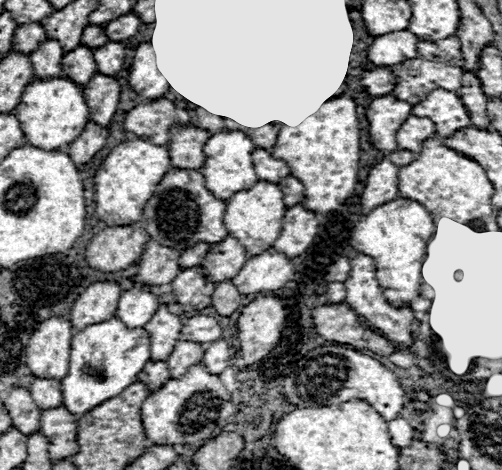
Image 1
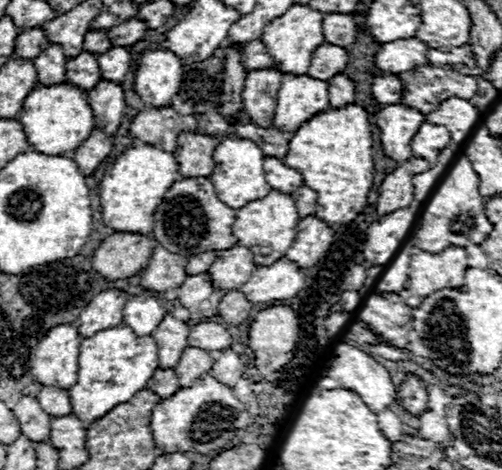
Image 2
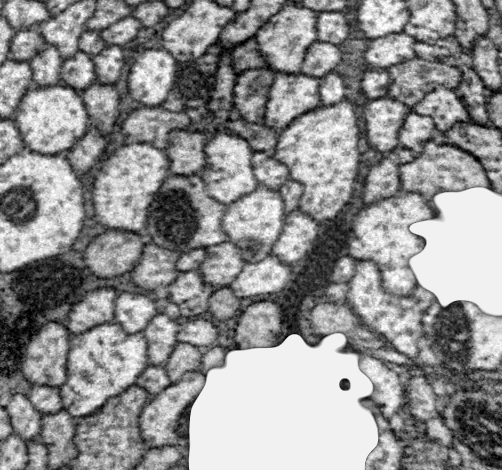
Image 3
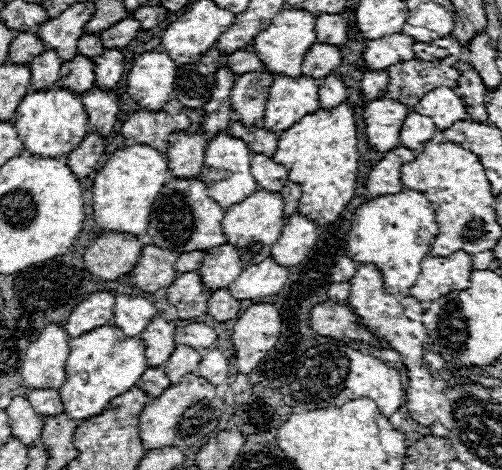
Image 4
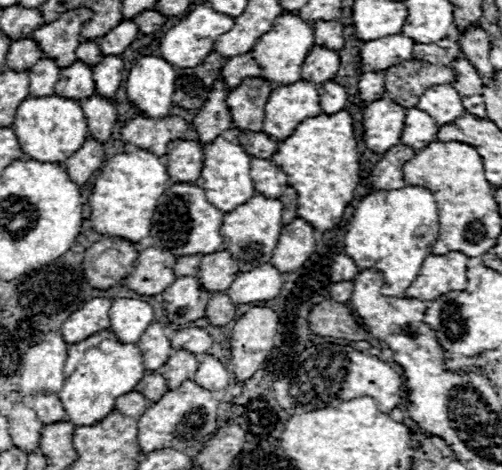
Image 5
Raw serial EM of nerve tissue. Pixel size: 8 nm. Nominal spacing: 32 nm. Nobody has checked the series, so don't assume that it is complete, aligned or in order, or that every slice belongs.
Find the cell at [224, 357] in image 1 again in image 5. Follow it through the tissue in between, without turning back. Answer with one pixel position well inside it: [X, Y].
[211, 375]

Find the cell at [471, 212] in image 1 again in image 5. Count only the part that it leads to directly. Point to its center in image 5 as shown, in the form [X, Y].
[470, 221]

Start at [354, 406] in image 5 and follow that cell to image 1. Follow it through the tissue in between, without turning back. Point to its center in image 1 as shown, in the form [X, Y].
[350, 445]

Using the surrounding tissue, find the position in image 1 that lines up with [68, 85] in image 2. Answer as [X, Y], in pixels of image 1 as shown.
[64, 82]

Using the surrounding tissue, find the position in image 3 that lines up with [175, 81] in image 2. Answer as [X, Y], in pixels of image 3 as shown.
[169, 77]

